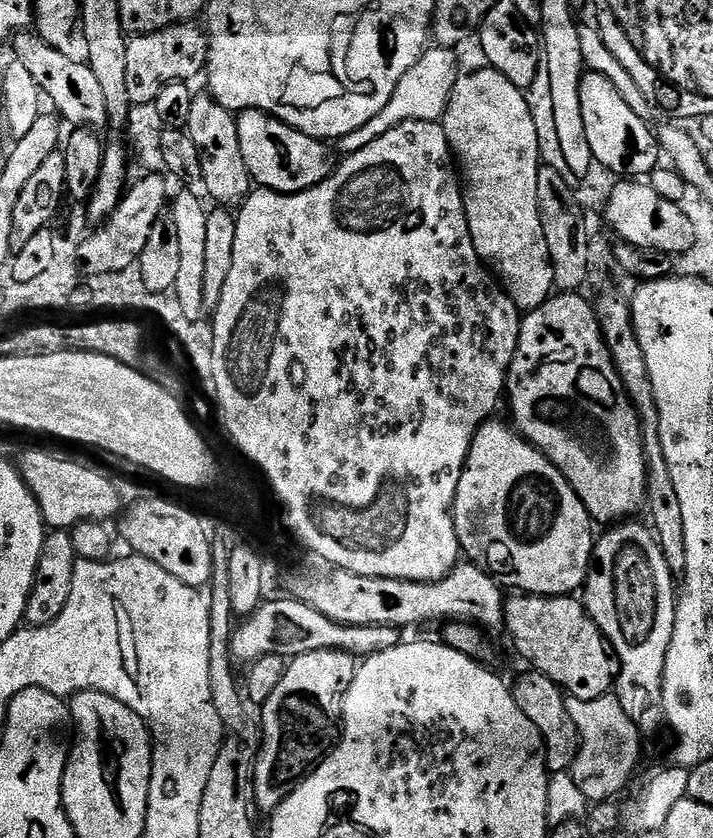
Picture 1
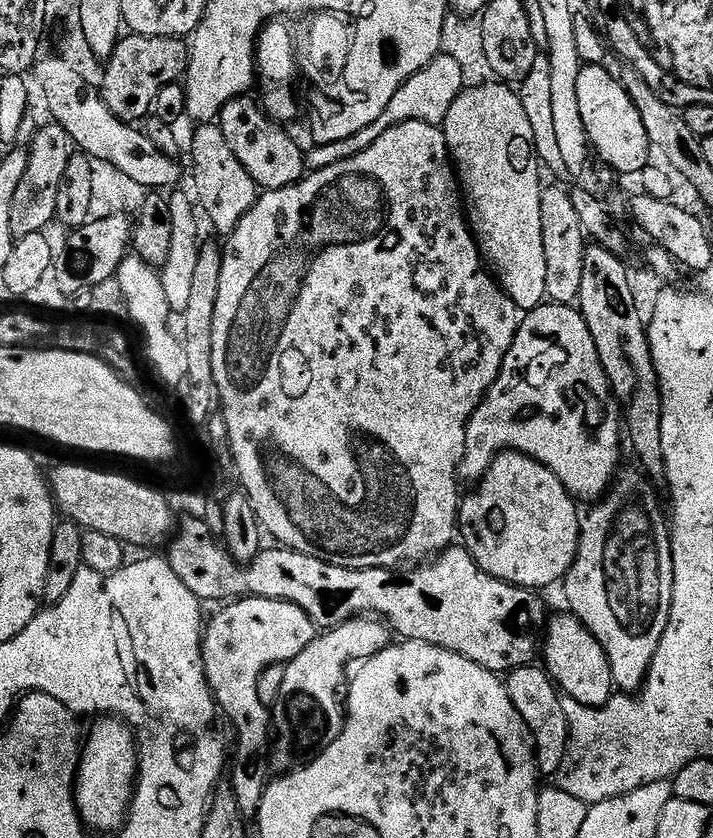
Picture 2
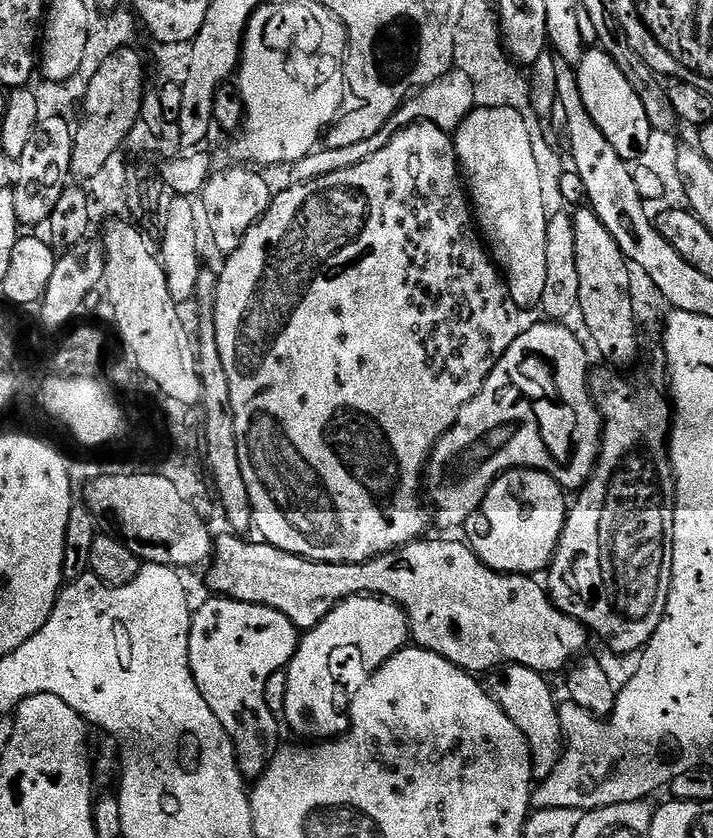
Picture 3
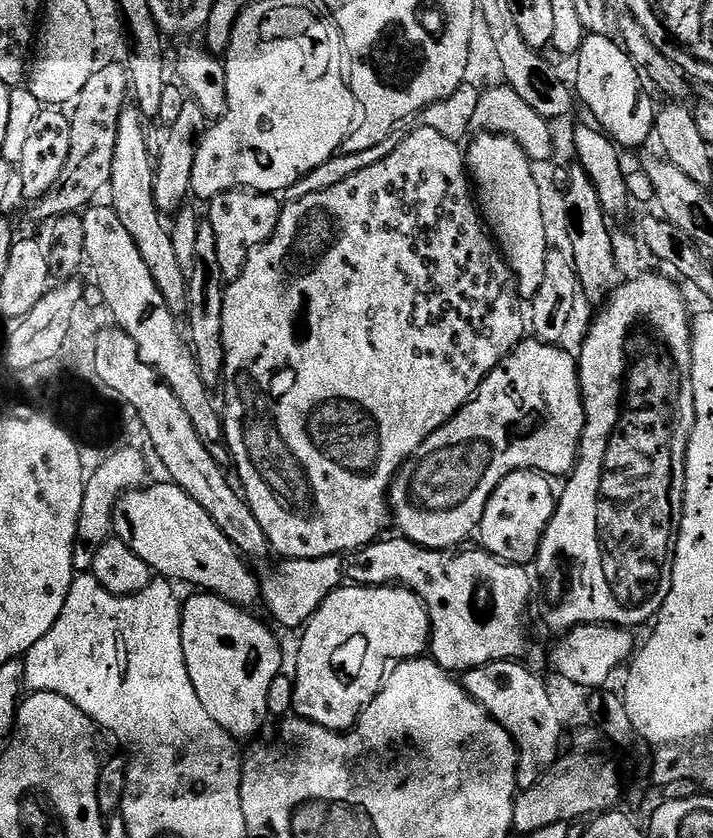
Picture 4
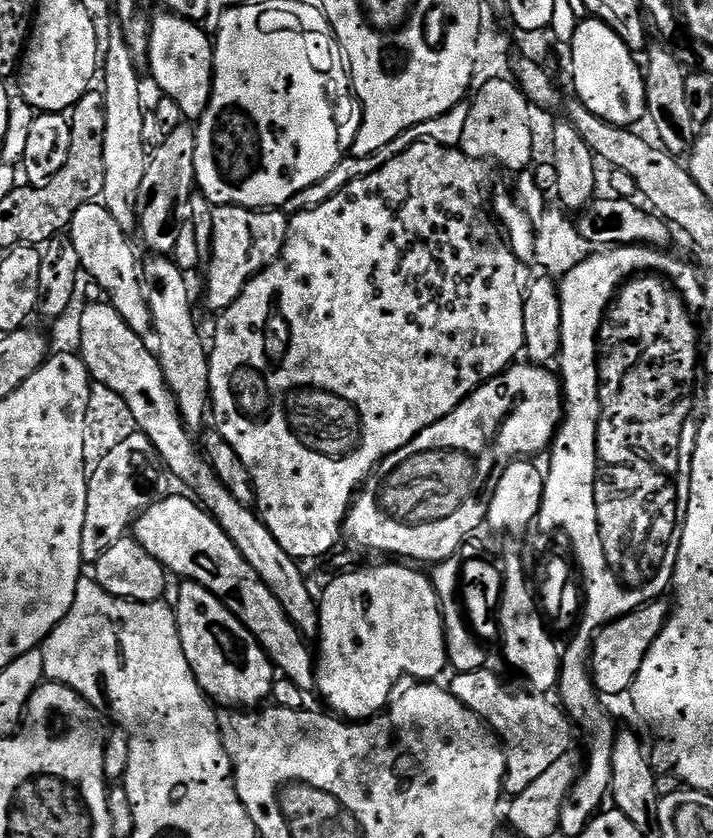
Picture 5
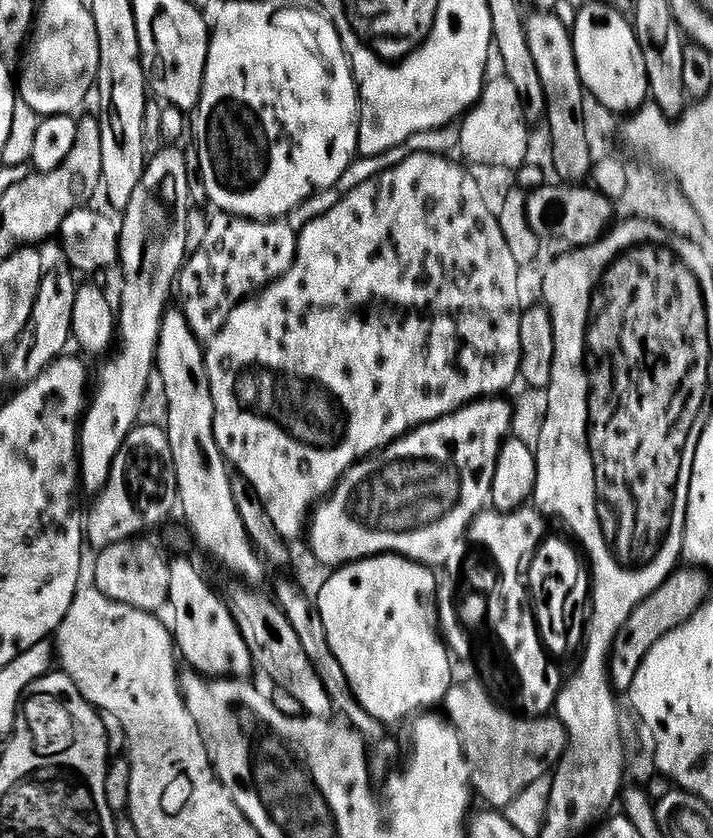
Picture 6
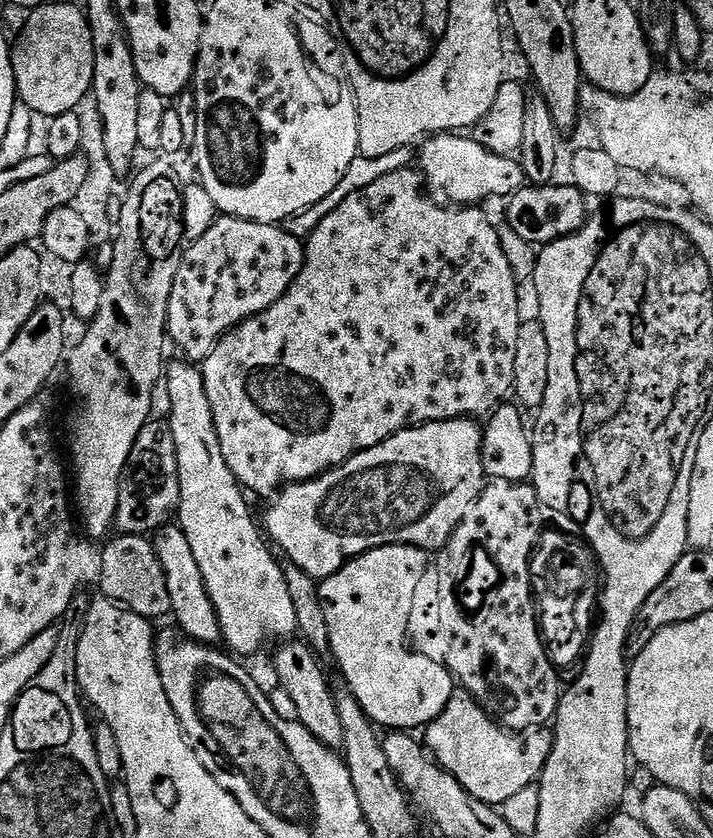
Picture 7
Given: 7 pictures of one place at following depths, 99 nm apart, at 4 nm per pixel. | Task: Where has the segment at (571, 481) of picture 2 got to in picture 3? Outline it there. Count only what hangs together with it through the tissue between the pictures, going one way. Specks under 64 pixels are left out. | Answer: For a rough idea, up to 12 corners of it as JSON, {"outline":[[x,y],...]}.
{"outline":[[525,327],[422,477],[446,527],[497,476],[588,483],[602,421],[584,344]]}

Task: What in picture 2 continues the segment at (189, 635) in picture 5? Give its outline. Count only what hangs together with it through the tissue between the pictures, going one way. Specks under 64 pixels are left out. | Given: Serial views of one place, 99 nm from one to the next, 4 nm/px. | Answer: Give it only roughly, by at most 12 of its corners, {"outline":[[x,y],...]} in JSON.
{"outline":[[250,596],[202,636],[204,679],[237,734],[230,787],[252,822],[271,775],[267,668],[318,635],[301,608]]}

